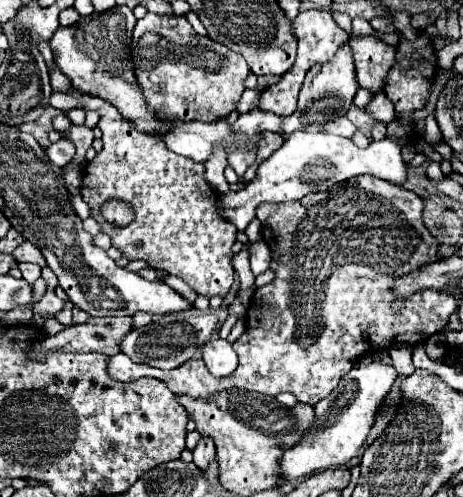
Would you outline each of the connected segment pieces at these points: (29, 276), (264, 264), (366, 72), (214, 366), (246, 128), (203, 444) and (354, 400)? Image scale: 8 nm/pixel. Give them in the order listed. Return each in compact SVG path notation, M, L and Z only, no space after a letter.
M18 263L18 267L22 271L22 277L28 283L34 283L40 277L40 265L34 265L34 263Z
M256 241L248 245L248 253L250 253L250 265L252 265L252 273L260 275L268 269L272 257L270 257L270 249L264 241Z
M354 37L348 41L354 53L358 85L370 93L382 91L384 79L394 65L396 49L378 37Z
M212 337L202 347L202 359L204 359L208 371L216 377L228 377L232 373L232 369L238 367L238 357L236 357L232 345L220 337Z
M254 109L254 111L240 115L238 121L232 125L232 131L234 133L251 133L252 135L262 133L262 131L280 133L280 123L282 123L282 119L278 115Z
M202 437L198 441L198 447L194 451L194 463L198 465L198 469L204 469L204 473L208 471L210 463L214 461L216 457L216 449L214 449L214 443L208 439L208 437Z
M374 361L370 365L356 365L354 371L344 375L340 385L326 399L322 399L316 405L314 427L302 437L302 441L298 445L284 451L284 457L280 461L282 479L294 481L294 479L302 479L314 471L334 469L334 467L348 463L362 447L362 443L374 423L376 409L380 407L382 399L390 391L396 377L398 377L398 373L394 367L378 363L378 361Z

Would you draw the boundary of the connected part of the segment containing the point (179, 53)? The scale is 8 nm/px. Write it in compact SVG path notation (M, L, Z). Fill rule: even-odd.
M146 13L132 37L132 61L148 105L168 121L218 121L236 109L250 69L242 55L194 33L186 17Z

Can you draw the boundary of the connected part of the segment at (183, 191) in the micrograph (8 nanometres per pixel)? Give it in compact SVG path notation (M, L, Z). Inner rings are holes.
M82 95L82 97L86 101L84 109L96 109L100 113L98 127L102 131L102 141L104 141L104 149L84 167L82 185L80 185L80 193L84 201L90 205L90 217L98 221L102 233L110 235L112 247L120 249L126 259L130 261L140 259L140 261L146 261L152 269L160 269L170 275L176 275L184 279L198 295L226 297L226 293L232 287L232 277L234 277L232 245L236 241L236 227L232 223L226 223L220 217L216 209L218 195L210 189L210 185L204 179L204 165L168 151L166 145L158 137L136 131L118 113L118 109L114 109L114 105L106 103L104 99L90 97L90 95ZM108 199L122 199L134 207L136 219L126 229L114 227L112 223L104 221L104 217L100 215L100 205ZM138 241L142 243L142 247L136 247Z

